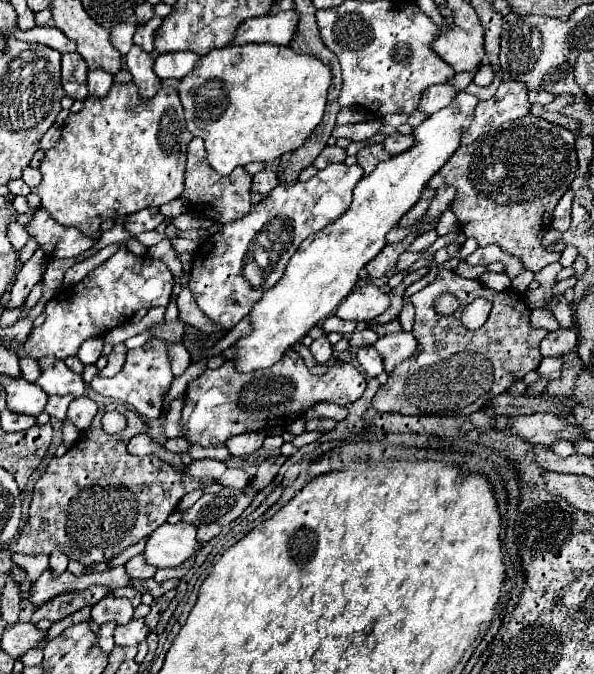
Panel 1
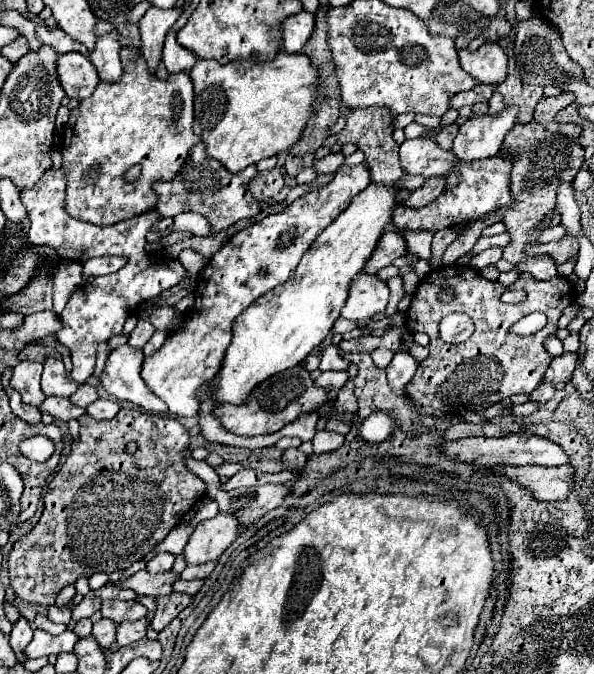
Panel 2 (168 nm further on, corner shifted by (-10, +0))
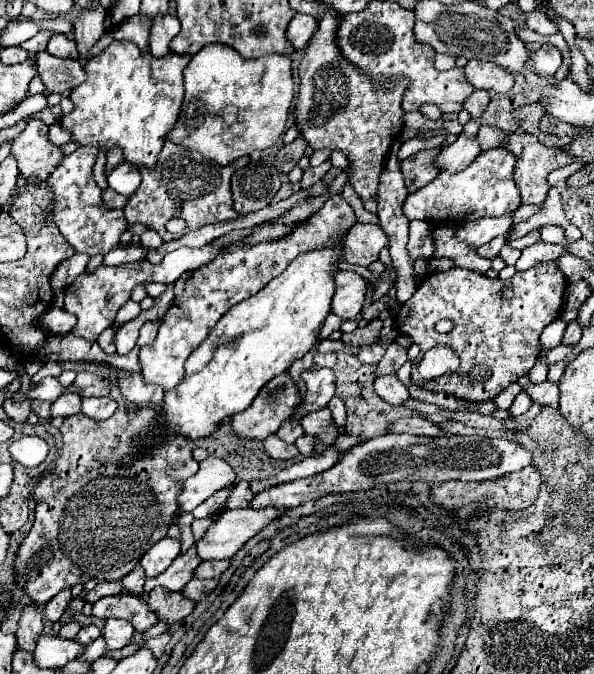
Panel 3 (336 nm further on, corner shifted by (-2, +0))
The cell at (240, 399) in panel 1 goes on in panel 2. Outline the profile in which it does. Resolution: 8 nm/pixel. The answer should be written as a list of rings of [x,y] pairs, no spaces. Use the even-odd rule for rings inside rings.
[[[297,364],[295,368],[279,372],[271,380],[259,384],[251,392],[249,402],[245,402],[243,406],[217,406],[213,414],[221,420],[225,430],[237,436],[261,436],[261,434],[273,434],[281,430],[289,422],[297,420],[301,414],[315,412],[323,404],[325,396],[327,392],[323,388],[315,388],[315,382],[311,380],[303,364]]]

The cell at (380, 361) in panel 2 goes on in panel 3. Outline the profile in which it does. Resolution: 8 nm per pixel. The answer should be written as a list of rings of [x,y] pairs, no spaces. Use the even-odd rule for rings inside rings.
[[[373,344],[373,346],[361,346],[357,356],[361,362],[365,364],[379,364],[379,360],[385,354],[385,346],[383,344]]]

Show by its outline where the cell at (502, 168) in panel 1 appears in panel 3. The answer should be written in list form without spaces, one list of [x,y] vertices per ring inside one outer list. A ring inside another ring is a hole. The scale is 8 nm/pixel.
[[[509,132],[509,134],[505,134],[503,146],[517,156],[517,164],[515,164],[513,174],[515,174],[517,186],[521,188],[521,204],[541,204],[547,196],[547,190],[549,190],[549,186],[547,186],[549,172],[575,162],[575,158],[571,154],[567,154],[565,150],[543,146],[535,136],[527,134],[527,132]]]

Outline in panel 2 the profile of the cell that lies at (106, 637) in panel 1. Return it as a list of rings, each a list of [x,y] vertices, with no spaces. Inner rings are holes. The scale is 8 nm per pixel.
[[[101,618],[99,622],[93,624],[93,632],[91,632],[91,636],[99,642],[99,646],[109,648],[109,646],[113,644],[113,640],[115,640],[115,630],[117,630],[117,626],[115,626],[113,620]]]

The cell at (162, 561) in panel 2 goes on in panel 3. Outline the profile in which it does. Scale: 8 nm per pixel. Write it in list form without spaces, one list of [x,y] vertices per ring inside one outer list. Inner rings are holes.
[[[163,538],[151,546],[151,550],[141,558],[141,568],[147,576],[159,576],[167,570],[167,566],[179,556],[179,540]]]

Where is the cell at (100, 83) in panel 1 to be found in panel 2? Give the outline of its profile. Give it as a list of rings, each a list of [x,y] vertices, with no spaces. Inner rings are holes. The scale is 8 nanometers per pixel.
[[[113,30],[105,36],[99,36],[95,48],[89,54],[89,60],[99,72],[99,78],[105,82],[117,82],[123,72],[123,64],[119,58],[119,34]]]

